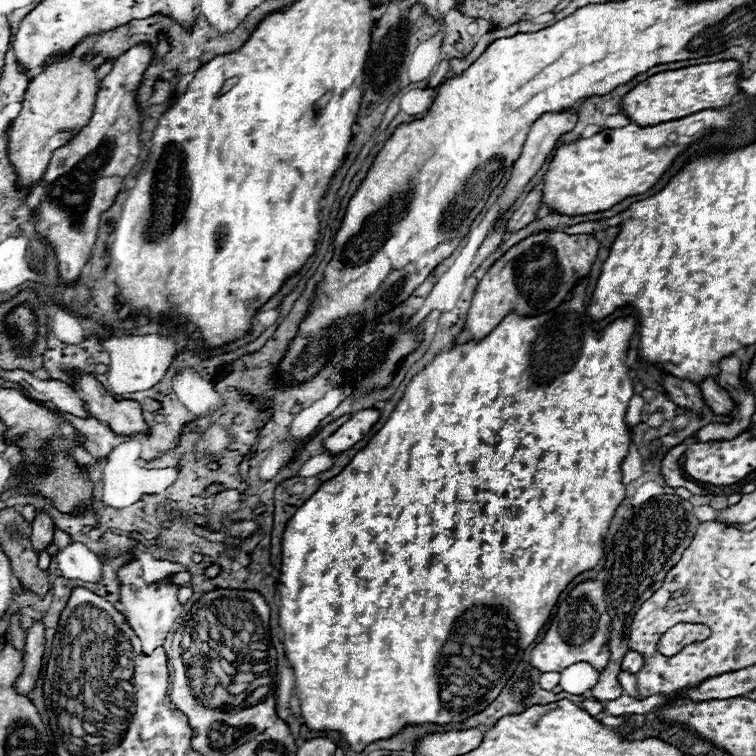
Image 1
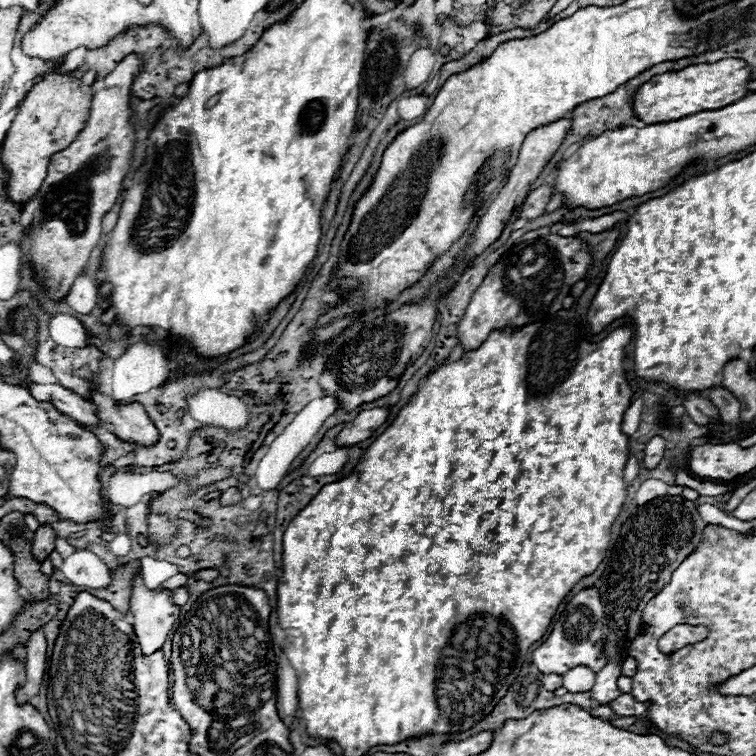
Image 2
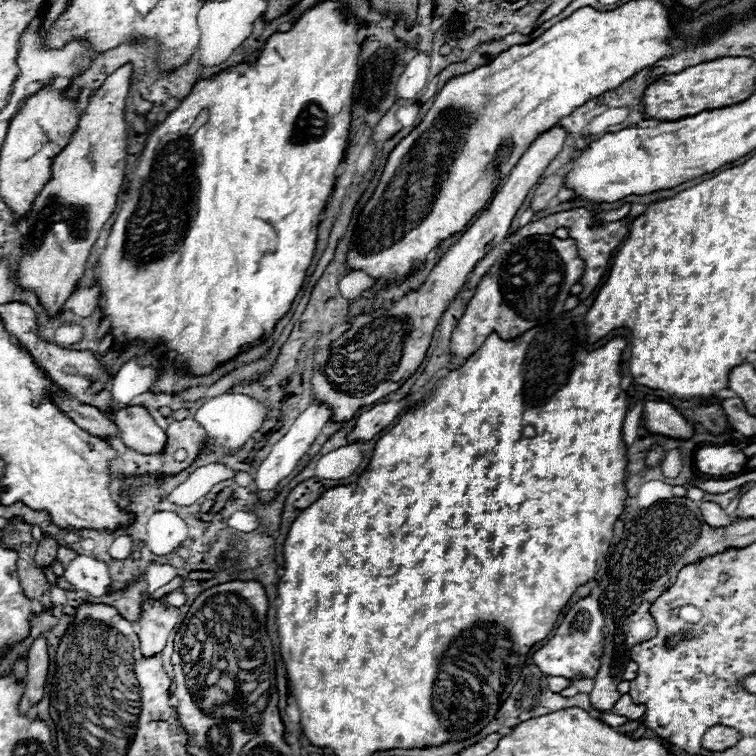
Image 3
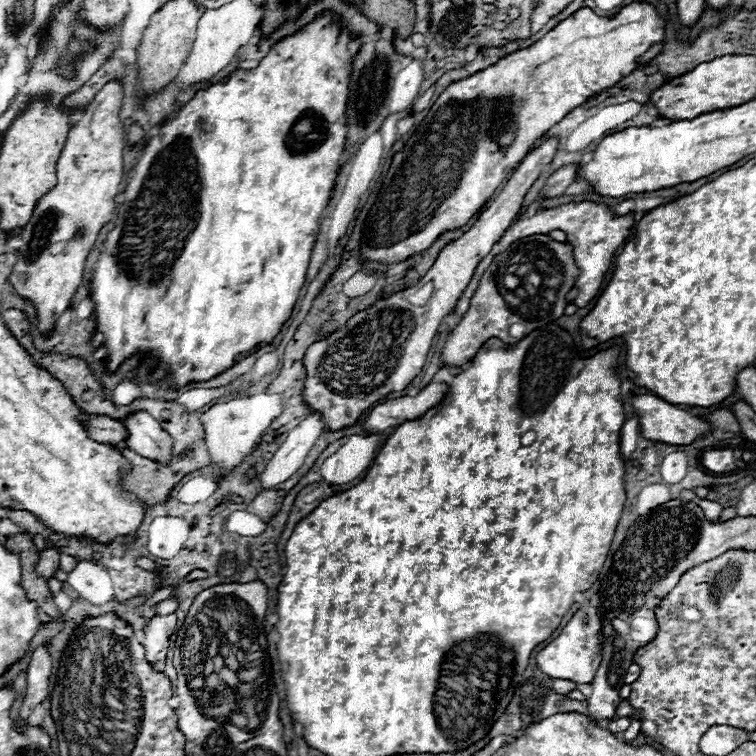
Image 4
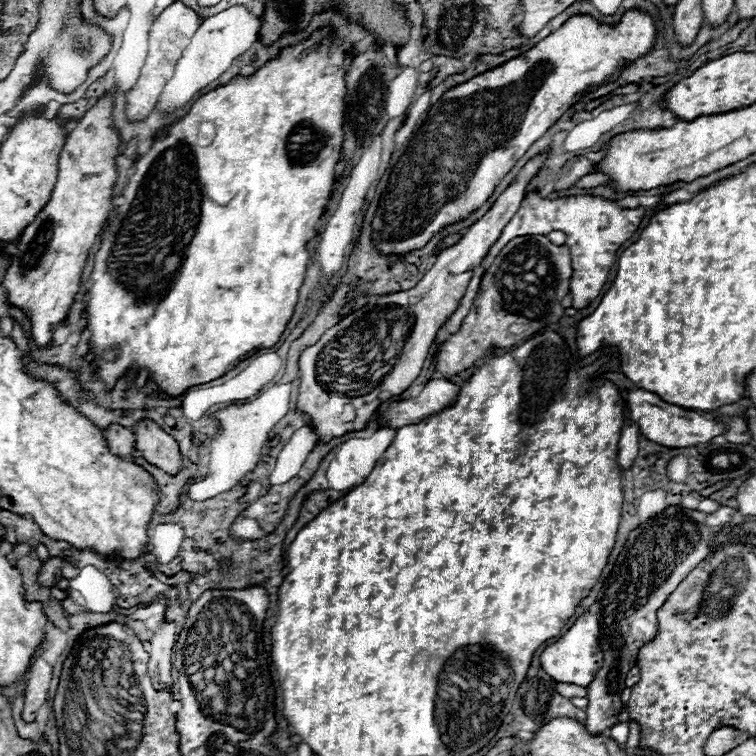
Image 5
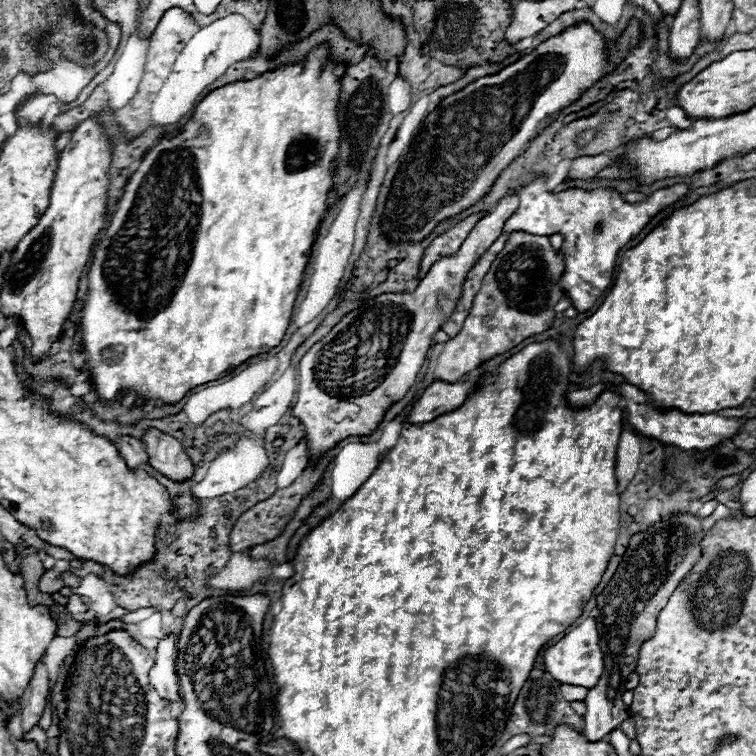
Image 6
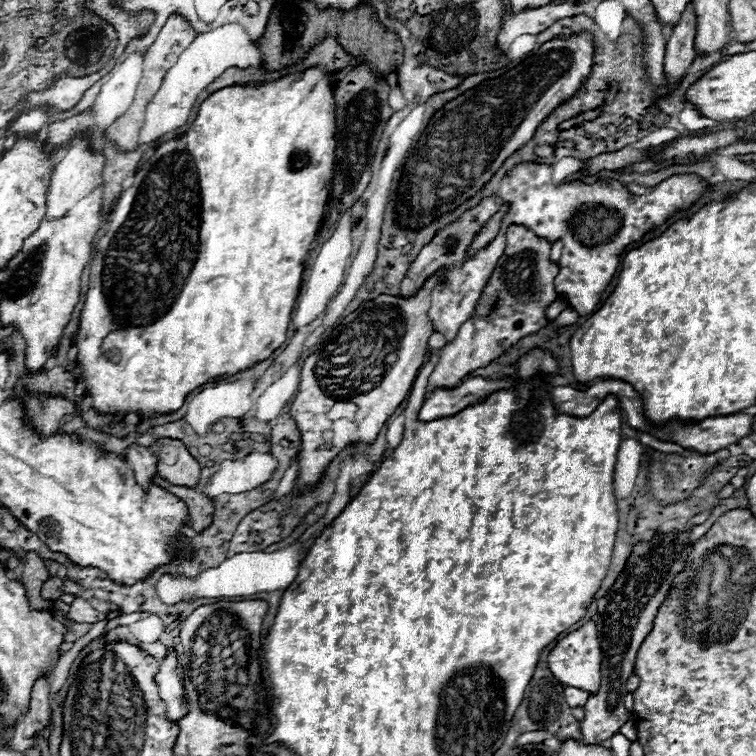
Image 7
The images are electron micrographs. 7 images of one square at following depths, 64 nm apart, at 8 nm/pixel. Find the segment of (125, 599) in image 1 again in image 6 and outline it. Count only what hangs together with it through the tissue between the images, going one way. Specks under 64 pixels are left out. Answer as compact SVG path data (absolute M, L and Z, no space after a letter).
M166 634L160 638L154 650L154 666L150 670L150 684L156 692L168 700L180 700L178 676L176 676L176 636Z

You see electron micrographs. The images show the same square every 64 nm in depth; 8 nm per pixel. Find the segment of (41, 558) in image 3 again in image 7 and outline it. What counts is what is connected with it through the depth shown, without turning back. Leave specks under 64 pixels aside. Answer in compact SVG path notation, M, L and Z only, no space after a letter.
M48 578L44 584L42 584L42 596L46 598L46 600L56 600L56 598L60 598L62 596L62 580L58 578L58 580L54 580L54 578Z

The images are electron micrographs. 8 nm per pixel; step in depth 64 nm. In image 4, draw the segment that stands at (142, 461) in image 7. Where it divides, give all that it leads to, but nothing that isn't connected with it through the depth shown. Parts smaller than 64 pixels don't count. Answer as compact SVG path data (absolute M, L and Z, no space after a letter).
M82 412L80 420L84 422L84 426L88 430L88 436L98 440L98 442L104 442L104 444L110 444L110 446L118 446L128 436L126 428L118 420L112 420L108 416L96 416L96 414Z

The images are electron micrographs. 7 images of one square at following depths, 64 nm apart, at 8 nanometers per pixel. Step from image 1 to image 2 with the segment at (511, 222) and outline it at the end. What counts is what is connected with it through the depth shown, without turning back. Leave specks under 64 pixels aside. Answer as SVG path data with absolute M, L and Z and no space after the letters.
M546 184L546 186L540 186L532 192L528 192L524 204L520 206L520 214L518 218L524 218L524 220L534 220L538 216L544 214L544 208L546 204L550 202L550 196L552 196L552 186Z

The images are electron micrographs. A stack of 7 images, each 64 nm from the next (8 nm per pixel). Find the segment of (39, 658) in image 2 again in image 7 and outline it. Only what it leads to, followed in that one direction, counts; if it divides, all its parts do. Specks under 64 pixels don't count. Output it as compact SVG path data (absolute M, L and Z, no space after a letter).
M40 676L34 682L28 712L24 714L24 736L32 738L32 734L40 732L50 722L50 682L48 676Z

